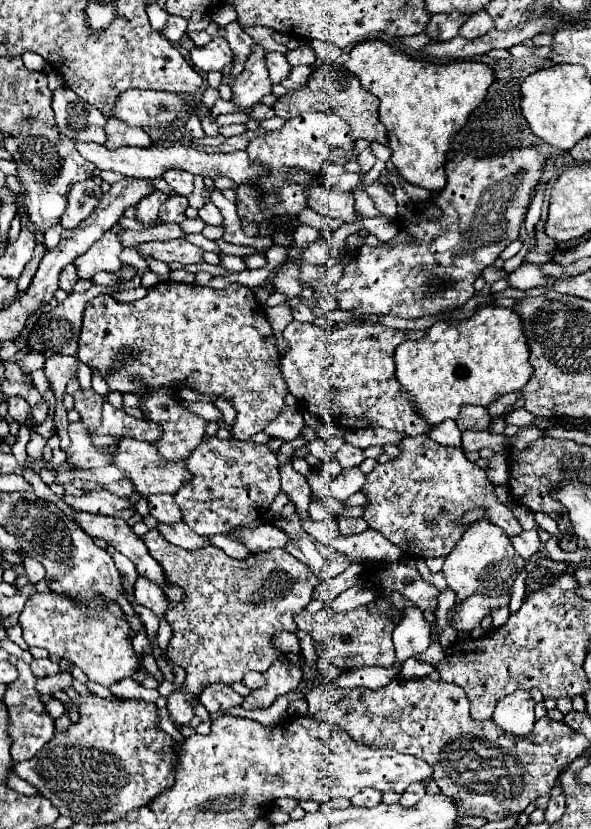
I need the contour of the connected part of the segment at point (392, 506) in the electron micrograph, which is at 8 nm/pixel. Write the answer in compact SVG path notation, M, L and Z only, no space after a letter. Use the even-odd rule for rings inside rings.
M427 435L405 437L397 447L399 455L389 463L379 463L367 475L361 493L367 497L363 519L371 529L391 539L403 555L413 555L415 559L447 557L469 527L459 521L465 513L475 509L483 509L483 519L501 527L505 535L513 537L521 533L521 525L513 517L511 509L497 499L487 473L471 463L461 447L443 447L433 439L427 439Z

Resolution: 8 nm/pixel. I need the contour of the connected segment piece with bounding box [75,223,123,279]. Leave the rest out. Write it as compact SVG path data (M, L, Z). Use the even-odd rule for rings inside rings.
M117 223L111 231L105 231L99 241L95 241L91 251L85 251L79 259L75 259L79 279L91 279L99 271L119 271L123 267L119 259L119 253L123 251L119 239L121 231L123 227Z

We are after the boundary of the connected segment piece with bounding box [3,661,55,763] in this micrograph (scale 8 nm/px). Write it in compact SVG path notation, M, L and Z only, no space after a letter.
M23 661L17 663L17 671L19 671L19 677L17 677L13 683L7 685L7 691L5 691L5 697L3 697L3 703L7 705L7 709L9 709L9 719L11 719L9 735L13 737L11 755L13 755L13 761L15 761L15 763L31 759L45 743L49 743L49 741L55 737L55 721L53 721L53 717L45 711L45 705L41 703L41 695L39 695L37 689L35 689L37 677L35 677L33 671L29 669L29 665L23 663Z

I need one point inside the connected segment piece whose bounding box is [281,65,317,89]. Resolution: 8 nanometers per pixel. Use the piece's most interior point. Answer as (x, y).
(298, 77)

